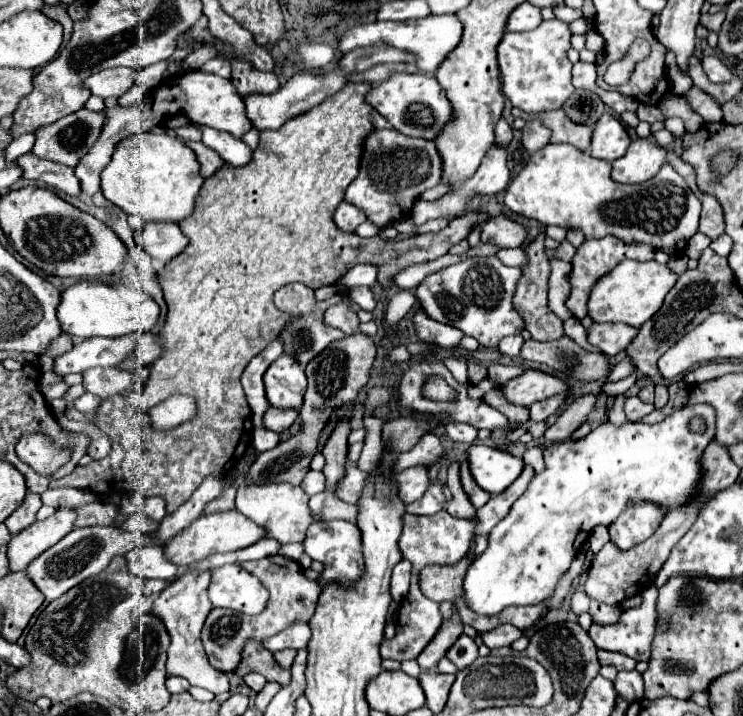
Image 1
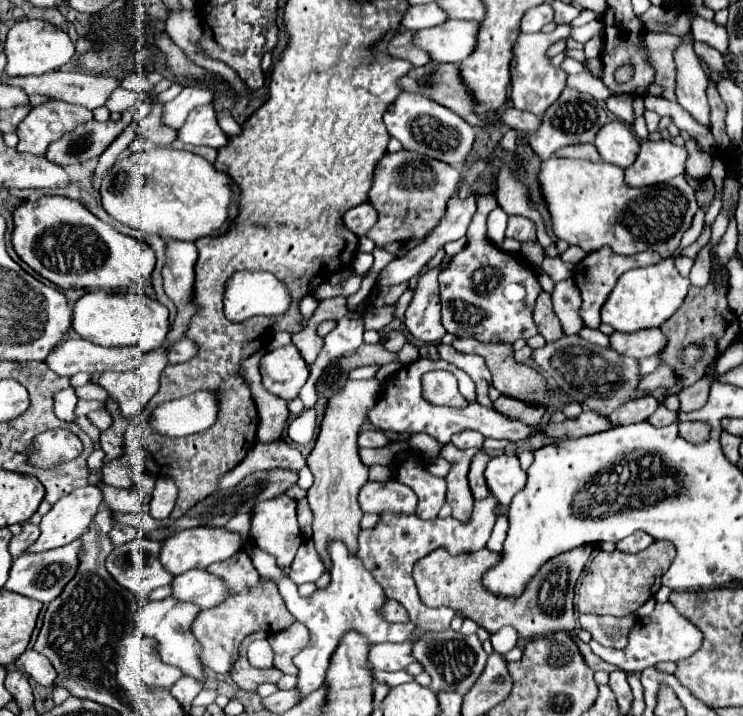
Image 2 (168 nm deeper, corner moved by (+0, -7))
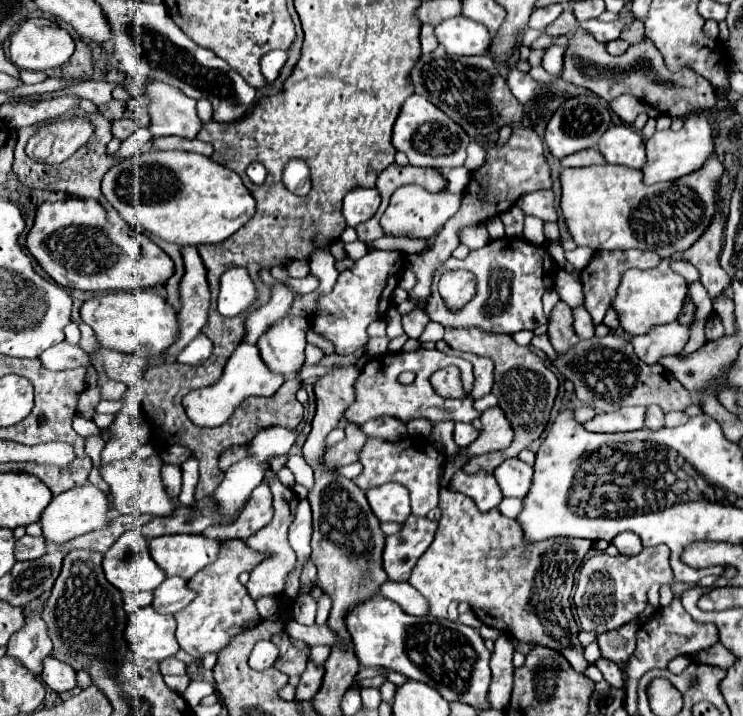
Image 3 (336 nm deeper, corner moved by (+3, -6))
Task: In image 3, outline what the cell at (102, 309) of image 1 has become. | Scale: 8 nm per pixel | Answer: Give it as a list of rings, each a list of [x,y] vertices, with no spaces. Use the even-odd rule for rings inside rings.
[[[148,290],[98,294],[82,304],[80,320],[96,332],[96,338],[104,348],[124,354],[136,354],[142,358],[158,356],[176,340],[178,332],[176,312],[166,304],[164,298]]]

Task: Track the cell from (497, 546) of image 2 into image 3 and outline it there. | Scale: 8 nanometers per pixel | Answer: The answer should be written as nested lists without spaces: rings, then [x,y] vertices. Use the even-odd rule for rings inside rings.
[[[504,498],[502,504],[498,506],[500,514],[506,518],[514,518],[516,516],[514,510],[520,510],[520,508],[522,508],[522,500],[516,500],[516,498]]]

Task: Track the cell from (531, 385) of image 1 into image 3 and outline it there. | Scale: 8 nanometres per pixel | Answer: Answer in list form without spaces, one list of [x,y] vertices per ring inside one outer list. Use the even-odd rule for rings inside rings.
[[[492,406],[484,410],[482,418],[482,432],[478,440],[474,440],[468,450],[462,450],[462,454],[484,454],[484,452],[494,452],[494,450],[506,450],[512,444],[512,424],[508,422],[506,414],[502,408]]]

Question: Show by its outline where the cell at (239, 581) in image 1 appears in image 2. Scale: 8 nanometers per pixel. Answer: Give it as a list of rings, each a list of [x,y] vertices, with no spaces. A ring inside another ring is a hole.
[[[191,569],[187,573],[181,573],[171,583],[173,597],[177,601],[189,601],[199,605],[201,609],[209,609],[219,605],[227,597],[227,589],[219,577],[203,571],[203,569]]]

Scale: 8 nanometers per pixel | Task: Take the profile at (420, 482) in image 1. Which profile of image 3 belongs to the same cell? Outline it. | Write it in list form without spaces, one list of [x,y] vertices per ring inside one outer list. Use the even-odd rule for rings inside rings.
[[[388,482],[366,492],[368,504],[380,522],[402,524],[410,516],[410,492],[396,482]]]

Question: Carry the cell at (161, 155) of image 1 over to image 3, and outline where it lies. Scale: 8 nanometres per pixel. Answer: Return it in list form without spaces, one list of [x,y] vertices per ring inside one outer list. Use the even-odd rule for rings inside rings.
[[[184,150],[144,152],[116,162],[102,178],[102,194],[132,228],[178,246],[224,242],[256,210],[254,198],[234,170]]]

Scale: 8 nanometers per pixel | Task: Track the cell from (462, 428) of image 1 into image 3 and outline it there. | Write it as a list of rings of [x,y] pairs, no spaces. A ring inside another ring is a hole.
[[[456,424],[456,428],[454,428],[454,442],[460,448],[468,448],[476,438],[478,438],[478,430],[474,426],[470,426],[470,424]]]

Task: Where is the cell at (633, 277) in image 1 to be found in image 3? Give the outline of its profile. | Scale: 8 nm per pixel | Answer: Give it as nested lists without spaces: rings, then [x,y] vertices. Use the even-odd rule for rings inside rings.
[[[662,260],[656,268],[650,268],[650,270],[634,270],[632,268],[632,270],[624,272],[618,292],[616,292],[616,298],[612,300],[610,306],[616,310],[620,328],[624,328],[624,332],[644,334],[656,324],[674,322],[682,308],[686,292],[688,292],[688,282],[670,270],[668,260]]]

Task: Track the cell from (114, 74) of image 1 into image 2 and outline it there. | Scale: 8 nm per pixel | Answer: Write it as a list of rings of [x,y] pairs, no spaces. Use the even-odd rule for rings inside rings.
[[[51,71],[51,73],[43,73],[39,77],[3,77],[1,83],[11,85],[11,87],[19,87],[27,95],[43,95],[47,99],[75,103],[75,105],[87,107],[91,111],[105,105],[111,91],[115,87],[119,87],[119,81],[115,77],[93,77],[93,75],[85,75],[85,73],[77,73],[77,71]]]

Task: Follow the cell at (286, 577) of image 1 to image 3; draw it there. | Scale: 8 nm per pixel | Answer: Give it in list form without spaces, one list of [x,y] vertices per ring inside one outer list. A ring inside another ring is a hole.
[[[228,540],[222,542],[218,560],[204,566],[192,580],[192,588],[200,592],[188,608],[182,608],[174,614],[178,628],[176,628],[176,640],[182,650],[186,650],[192,658],[202,660],[204,654],[220,654],[222,648],[228,646],[228,642],[244,632],[244,628],[252,622],[260,622],[260,614],[256,608],[256,602],[248,596],[246,588],[238,582],[238,576],[242,572],[252,572],[260,562],[264,554],[258,554],[250,550],[242,540]]]

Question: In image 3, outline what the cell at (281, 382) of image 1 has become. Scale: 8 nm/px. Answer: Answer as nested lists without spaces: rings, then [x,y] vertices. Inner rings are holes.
[[[282,318],[258,340],[258,350],[264,364],[274,374],[298,374],[304,366],[308,320],[304,318]]]

